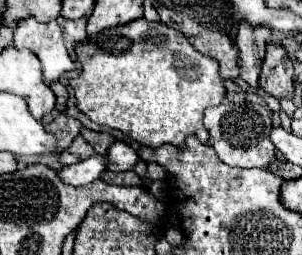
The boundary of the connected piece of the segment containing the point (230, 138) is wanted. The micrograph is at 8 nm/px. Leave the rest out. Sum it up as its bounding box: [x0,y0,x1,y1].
[205,101,275,167]

